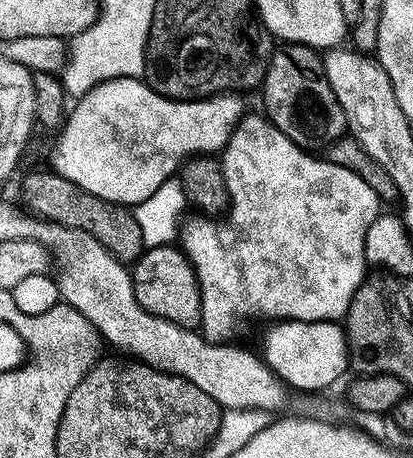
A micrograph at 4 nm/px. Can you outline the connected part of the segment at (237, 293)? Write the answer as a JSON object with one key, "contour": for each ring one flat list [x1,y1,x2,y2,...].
{"contour":[[247,113,232,132,228,144,220,152,222,175,228,184,228,196,230,197,230,208,224,220,219,220,214,216,196,216,198,218,192,219,191,222,189,219,185,223,180,234,180,249,188,256,188,260,198,277,200,304,202,305,200,333,206,341,215,344,225,343,229,339,226,337,233,332,234,325,241,318,254,318,257,314,262,318,270,318,269,320,338,322,345,319,352,296,356,292,356,288,360,288,364,277,362,266,367,265,364,240,368,236,368,228,372,228,372,220,376,220,380,213,380,200,376,196,376,192,372,192,372,188,368,188,368,184,364,184,364,180,360,180,360,176,356,176,356,172,352,172,348,168,340,168,340,164,327,162,322,156,313,158,310,155,313,153,297,146,291,138,284,136,284,132,280,132,271,124,269,118,261,113,258,114]]}

